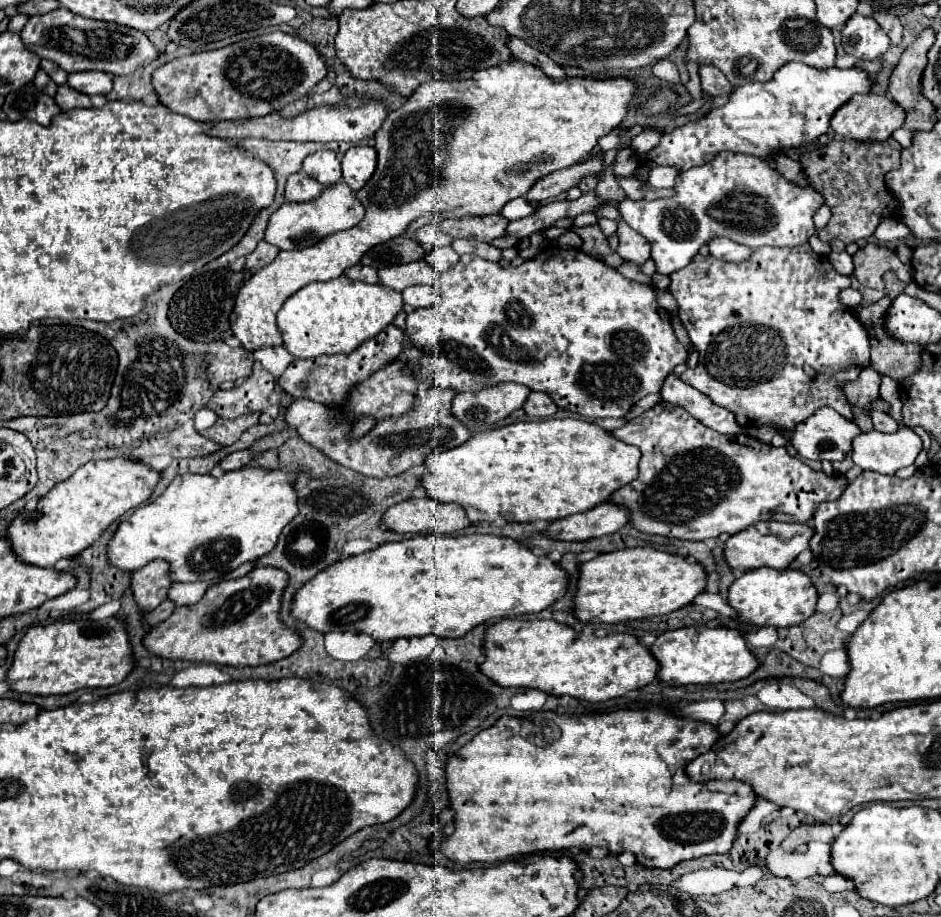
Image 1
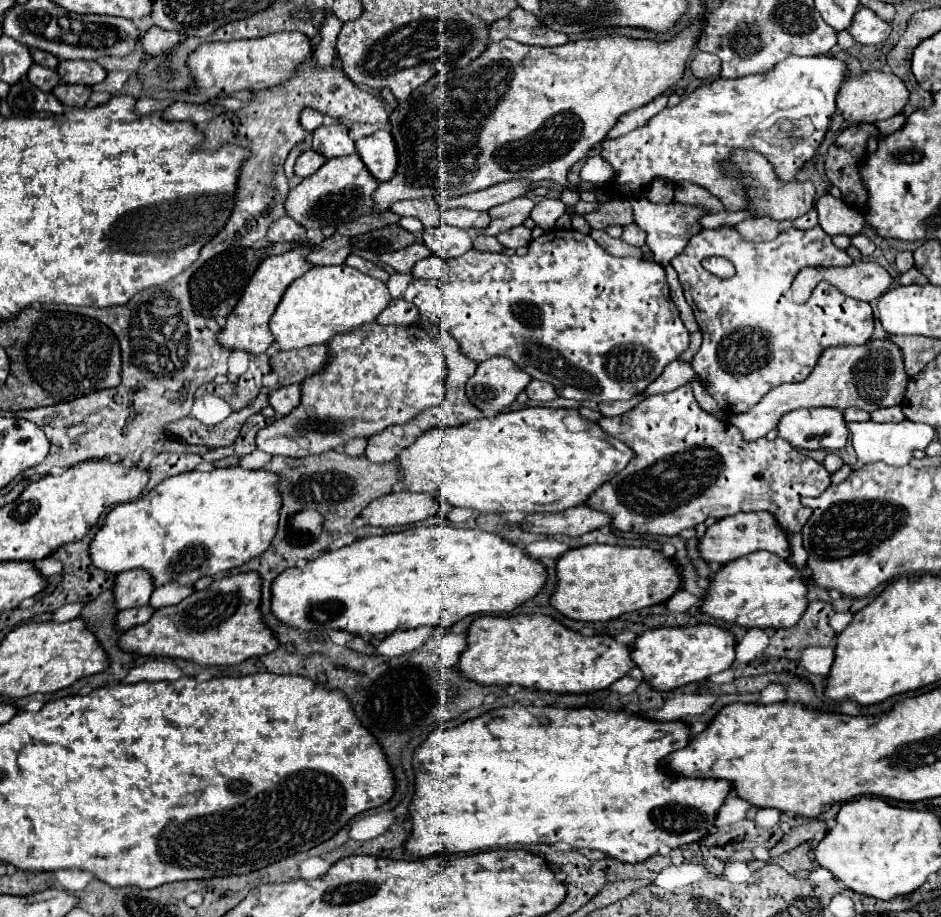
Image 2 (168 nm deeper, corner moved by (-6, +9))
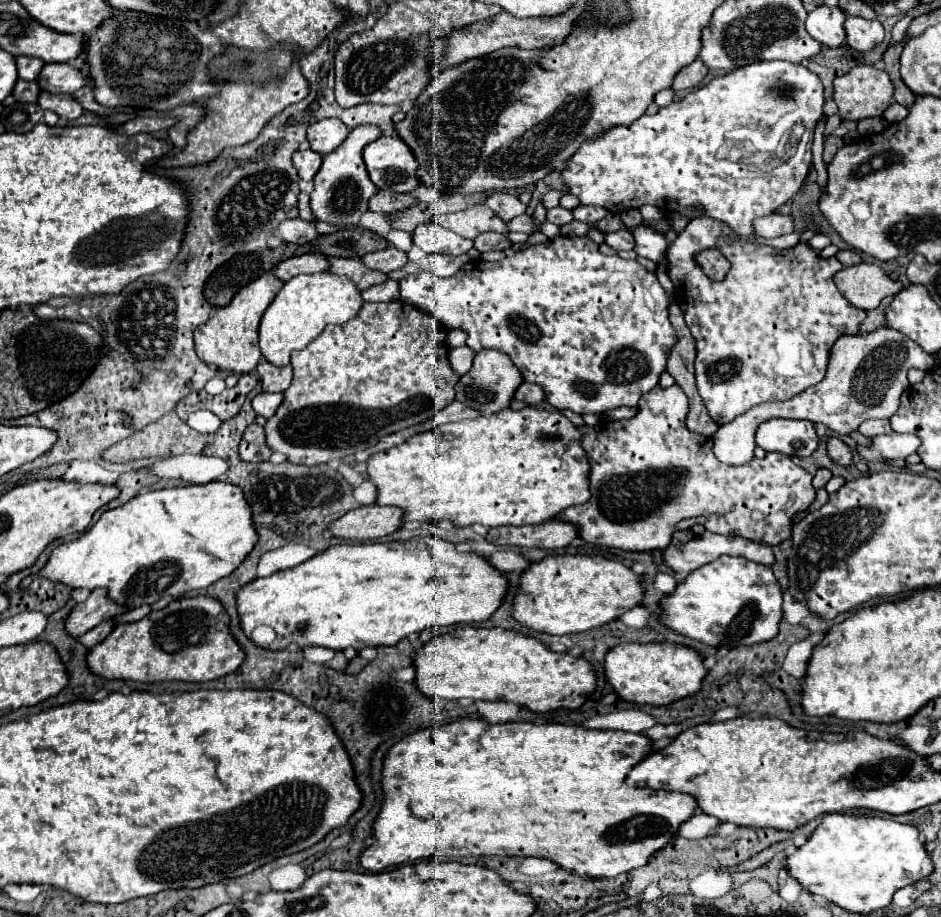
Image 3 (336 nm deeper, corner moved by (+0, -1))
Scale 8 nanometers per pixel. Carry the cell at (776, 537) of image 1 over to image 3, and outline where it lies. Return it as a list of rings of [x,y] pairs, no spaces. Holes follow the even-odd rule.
[[[704,532],[702,536],[696,536],[692,538],[688,544],[682,544],[682,546],[668,546],[668,550],[664,552],[664,562],[676,572],[676,574],[690,574],[694,572],[696,568],[702,568],[714,560],[718,560],[722,554],[728,554],[728,556],[742,556],[746,560],[752,560],[752,562],[760,562],[760,564],[766,564],[766,566],[772,566],[776,562],[774,558],[774,552],[770,546],[766,544],[758,544],[758,542],[752,542],[752,540],[746,540],[742,536],[736,536],[736,534],[714,534],[714,532]]]

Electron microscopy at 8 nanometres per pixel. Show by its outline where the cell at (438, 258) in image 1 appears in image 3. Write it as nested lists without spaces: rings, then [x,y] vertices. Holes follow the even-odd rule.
[[[434,222],[416,226],[416,230],[412,232],[412,240],[418,248],[422,248],[428,254],[442,252],[448,256],[460,256],[472,248],[470,240],[466,240]]]

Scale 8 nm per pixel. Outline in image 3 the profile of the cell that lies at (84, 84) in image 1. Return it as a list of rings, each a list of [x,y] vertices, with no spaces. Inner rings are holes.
[[[44,64],[36,82],[50,94],[74,94],[90,84],[90,80],[70,64]]]

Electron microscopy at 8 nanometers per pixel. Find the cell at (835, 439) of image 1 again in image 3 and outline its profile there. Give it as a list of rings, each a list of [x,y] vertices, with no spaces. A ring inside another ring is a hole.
[[[774,418],[756,432],[756,444],[766,452],[784,452],[792,458],[812,456],[820,444],[816,426],[808,420]]]

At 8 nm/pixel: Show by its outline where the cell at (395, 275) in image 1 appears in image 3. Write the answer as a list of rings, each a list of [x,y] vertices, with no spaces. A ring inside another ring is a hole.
[[[388,246],[386,250],[380,250],[380,252],[372,252],[372,254],[366,254],[362,258],[362,262],[372,268],[372,270],[378,270],[378,272],[384,272],[384,274],[390,274],[394,270],[400,270],[406,266],[408,262],[408,254],[394,248],[394,246]]]

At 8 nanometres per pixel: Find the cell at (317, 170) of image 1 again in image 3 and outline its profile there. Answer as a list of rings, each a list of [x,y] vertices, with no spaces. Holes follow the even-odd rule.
[[[334,118],[320,120],[308,128],[308,142],[314,152],[326,156],[348,138],[348,128]]]

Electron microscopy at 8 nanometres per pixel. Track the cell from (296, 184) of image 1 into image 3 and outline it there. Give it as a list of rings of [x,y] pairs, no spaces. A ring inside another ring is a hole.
[[[304,150],[304,152],[294,152],[292,162],[302,180],[312,180],[320,170],[322,156],[318,156],[314,150]]]

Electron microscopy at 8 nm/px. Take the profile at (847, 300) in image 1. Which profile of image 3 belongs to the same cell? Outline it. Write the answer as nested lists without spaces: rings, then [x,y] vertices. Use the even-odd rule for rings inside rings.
[[[876,264],[842,268],[834,274],[834,284],[838,286],[840,294],[860,310],[878,308],[884,298],[896,296],[904,288],[900,280],[892,280]]]

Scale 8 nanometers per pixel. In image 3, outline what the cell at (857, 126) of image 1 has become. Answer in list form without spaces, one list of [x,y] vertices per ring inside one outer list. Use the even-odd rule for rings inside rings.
[[[858,66],[834,80],[834,102],[842,120],[858,122],[864,118],[876,118],[882,116],[886,108],[894,104],[894,84],[882,70],[876,70],[872,66]]]

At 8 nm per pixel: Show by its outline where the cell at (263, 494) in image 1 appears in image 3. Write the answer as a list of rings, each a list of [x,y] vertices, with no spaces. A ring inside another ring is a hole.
[[[210,482],[210,484],[190,484],[190,486],[176,486],[176,488],[166,488],[166,490],[152,490],[152,492],[146,492],[146,494],[138,494],[134,500],[126,502],[124,506],[118,506],[114,510],[106,510],[102,512],[100,520],[90,528],[86,530],[80,538],[72,540],[72,542],[66,542],[58,548],[54,548],[46,568],[42,570],[42,576],[50,578],[50,580],[58,580],[58,582],[64,582],[72,588],[88,588],[88,590],[94,590],[94,588],[106,588],[110,598],[116,600],[118,604],[128,604],[132,608],[138,608],[142,604],[154,604],[158,598],[162,596],[182,596],[184,592],[188,590],[198,590],[198,588],[206,588],[210,584],[214,584],[216,580],[224,578],[224,576],[230,576],[240,564],[242,560],[246,560],[246,556],[252,552],[252,548],[256,546],[258,542],[258,532],[254,528],[254,518],[252,518],[252,508],[250,504],[246,502],[244,498],[244,492],[240,486],[234,486],[234,484],[228,484],[228,482]]]

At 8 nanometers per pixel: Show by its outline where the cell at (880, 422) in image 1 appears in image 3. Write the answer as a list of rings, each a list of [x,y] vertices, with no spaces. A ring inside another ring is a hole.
[[[866,420],[860,424],[860,434],[862,436],[876,436],[876,434],[890,434],[892,428],[890,428],[890,422],[888,420]]]

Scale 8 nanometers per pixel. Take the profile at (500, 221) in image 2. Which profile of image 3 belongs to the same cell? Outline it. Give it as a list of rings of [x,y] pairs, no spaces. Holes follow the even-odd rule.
[[[494,192],[486,198],[484,202],[490,210],[494,210],[494,214],[502,220],[502,222],[510,222],[512,218],[520,216],[526,212],[526,206],[520,202],[520,198],[516,194],[508,194],[508,192]]]

